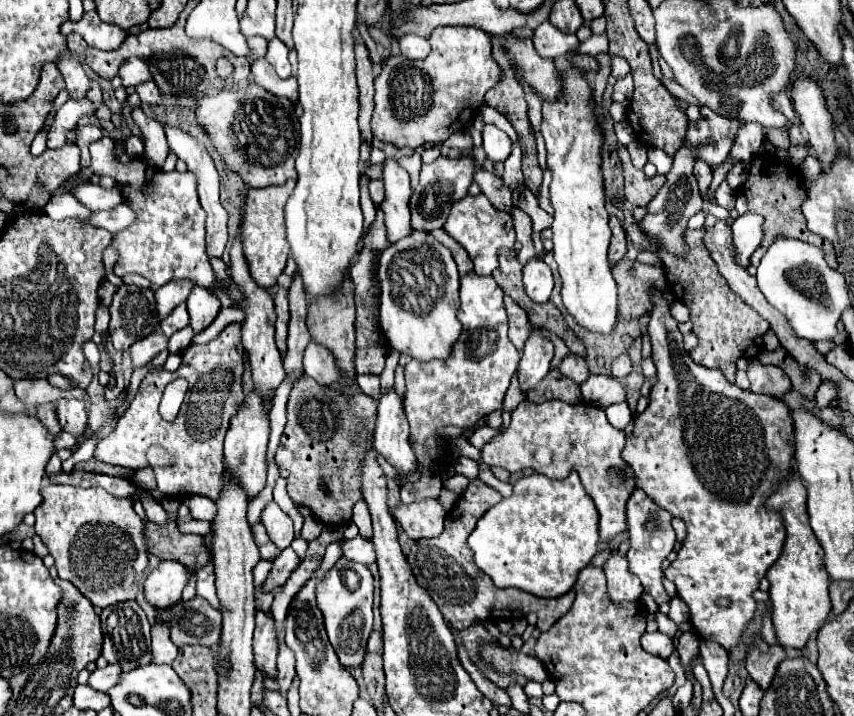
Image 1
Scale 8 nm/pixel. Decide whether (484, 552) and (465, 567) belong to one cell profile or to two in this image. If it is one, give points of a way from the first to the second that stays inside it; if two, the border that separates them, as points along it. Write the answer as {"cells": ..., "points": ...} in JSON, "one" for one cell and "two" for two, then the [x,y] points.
{"cells":"two","points":[[501,501],[482,515],[476,528],[468,537],[467,542],[469,548],[472,548],[474,563],[499,588],[520,588],[523,591]]}

